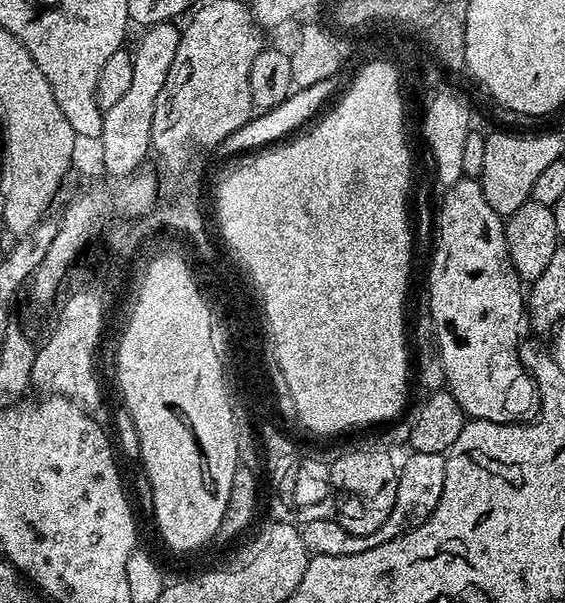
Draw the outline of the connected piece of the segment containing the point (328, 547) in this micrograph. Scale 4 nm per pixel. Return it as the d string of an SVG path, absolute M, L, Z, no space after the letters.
M410 452L408 456L409 458L405 462L402 460L399 465L395 507L391 507L391 515L387 515L387 519L383 523L383 527L379 527L379 531L371 531L371 535L366 537L353 537L337 520L329 519L328 521L322 516L314 521L304 522L300 526L305 550L315 557L355 555L359 551L379 547L383 542L395 539L400 533L407 533L426 521L435 511L435 507L443 495L446 454Z

